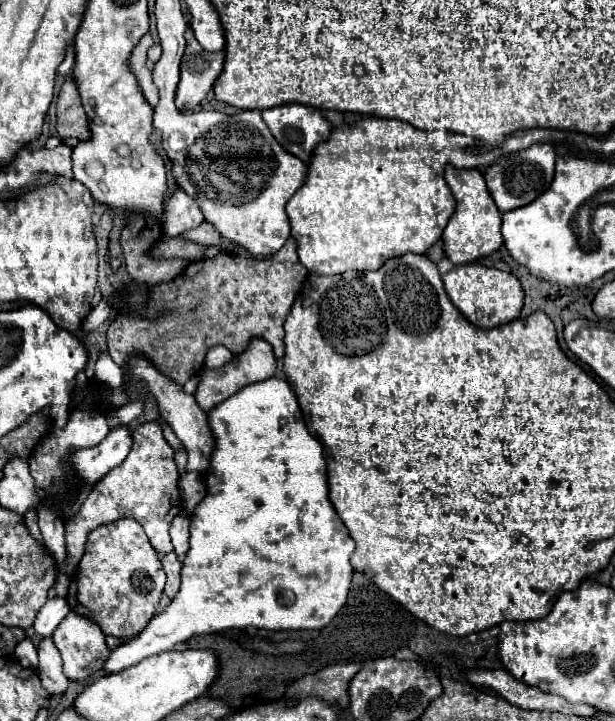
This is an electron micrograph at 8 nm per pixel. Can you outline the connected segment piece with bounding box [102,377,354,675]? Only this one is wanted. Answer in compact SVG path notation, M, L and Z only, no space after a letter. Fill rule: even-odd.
M266 379L266 381L258 381L252 383L248 387L242 387L238 393L234 393L232 397L228 397L226 401L222 401L220 405L216 405L210 413L208 413L208 423L212 427L212 433L216 437L216 451L212 453L212 461L210 461L210 469L204 473L206 485L208 485L208 495L204 497L204 501L196 507L194 515L192 515L192 523L190 523L190 551L184 559L184 567L182 567L182 585L178 591L178 597L174 597L174 601L168 605L168 609L160 615L156 615L154 619L150 619L150 623L144 627L142 633L138 633L136 637L122 641L116 649L110 651L110 655L106 657L104 665L102 665L102 673L104 675L114 675L120 673L132 665L138 665L140 661L144 661L150 655L162 653L162 651L170 651L172 647L184 643L186 639L194 637L194 635L202 635L202 633L216 633L216 631L224 631L224 629L246 629L246 627L258 627L258 629L322 629L326 627L336 613L344 607L346 603L346 595L348 595L348 587L352 581L352 565L350 565L350 555L354 551L354 541L348 533L348 529L344 527L344 523L340 521L340 517L336 515L330 499L328 499L328 483L326 483L326 461L324 461L324 449L320 445L318 439L310 437L310 433L306 431L304 425L304 417L302 411L298 407L296 395L290 391L288 383L284 379ZM278 599L294 599L292 605L280 605Z

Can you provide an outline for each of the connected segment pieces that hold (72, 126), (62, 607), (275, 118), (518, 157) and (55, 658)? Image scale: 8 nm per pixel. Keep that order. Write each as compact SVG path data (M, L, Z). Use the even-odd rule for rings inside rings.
M66 79L56 101L56 131L62 139L68 139L68 137L88 139L90 137L86 113L82 109L82 101L76 91L76 83L72 79Z
M62 597L48 599L46 605L38 611L38 617L34 621L36 633L42 637L50 637L56 631L56 627L60 625L60 621L68 615L68 611L70 609L68 609L66 599L62 599Z
M280 105L262 111L262 119L276 141L292 155L308 163L312 149L328 139L332 125L318 109L304 105Z
M536 143L520 153L514 155L506 155L502 159L498 159L494 165L490 165L484 171L484 179L490 191L490 197L494 199L496 207L500 211L510 211L510 209L518 209L528 205L530 201L534 201L540 193L544 193L544 189L548 189L548 185L552 183L554 177L554 147L550 143Z
M42 639L38 645L38 675L44 685L44 689L50 695L62 695L68 687L68 679L62 673L62 659L60 653L56 651L52 639Z

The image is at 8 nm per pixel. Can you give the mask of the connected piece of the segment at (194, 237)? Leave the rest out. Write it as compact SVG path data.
M206 221L198 227L198 229L190 229L182 235L184 239L188 241L196 241L196 243L202 243L202 245L218 245L220 243L220 235L212 229L212 225L208 225Z

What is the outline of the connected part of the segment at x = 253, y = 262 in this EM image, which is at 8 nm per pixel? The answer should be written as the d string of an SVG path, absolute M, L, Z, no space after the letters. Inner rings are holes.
M288 239L278 253L264 259L218 253L212 259L190 263L184 273L170 283L152 287L144 305L138 305L134 311L118 313L110 323L106 333L108 353L114 363L124 369L124 383L122 387L112 389L94 379L100 401L104 401L106 407L122 407L130 401L128 387L136 383L128 369L128 359L132 355L146 357L160 373L166 373L166 377L176 381L180 387L198 375L204 365L206 349L214 345L224 345L238 355L252 339L260 337L272 345L276 359L284 357L282 323L298 291L302 289L306 275L308 269L304 269L304 265L298 261L294 239Z

